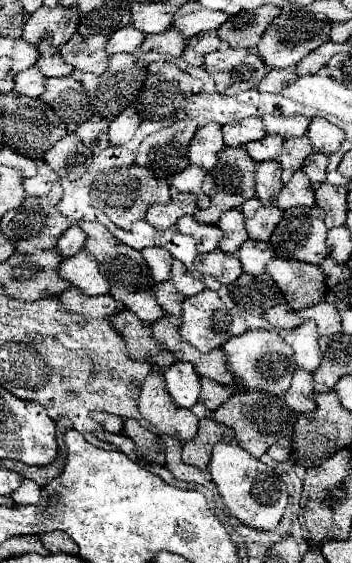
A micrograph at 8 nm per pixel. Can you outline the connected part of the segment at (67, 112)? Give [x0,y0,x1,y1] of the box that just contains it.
[41,77,93,123]

